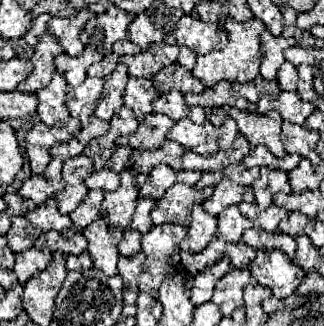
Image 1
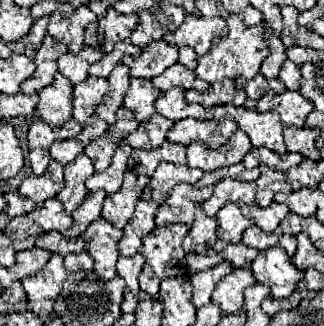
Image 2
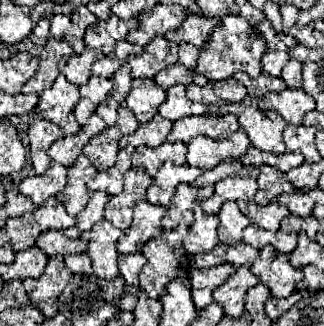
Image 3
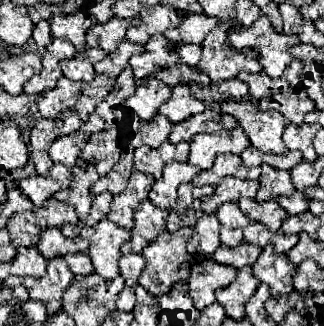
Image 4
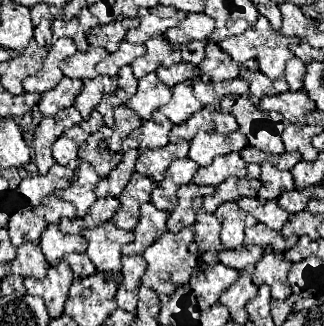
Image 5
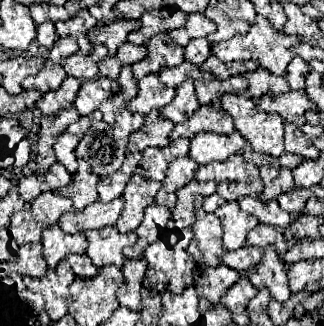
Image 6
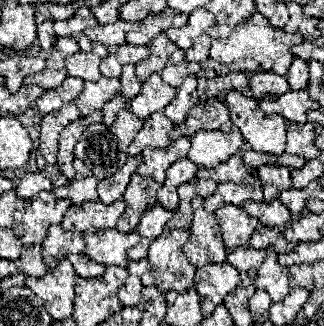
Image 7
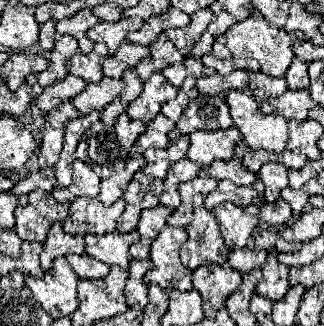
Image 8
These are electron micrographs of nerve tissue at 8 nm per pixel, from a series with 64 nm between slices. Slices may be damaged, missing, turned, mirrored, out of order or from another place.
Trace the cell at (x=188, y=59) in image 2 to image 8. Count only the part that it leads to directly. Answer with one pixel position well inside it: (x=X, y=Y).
(x=205, y=44)

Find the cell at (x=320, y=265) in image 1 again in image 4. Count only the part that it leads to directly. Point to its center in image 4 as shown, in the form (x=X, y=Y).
(x=306, y=250)

